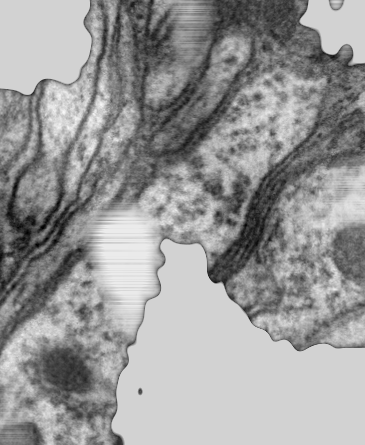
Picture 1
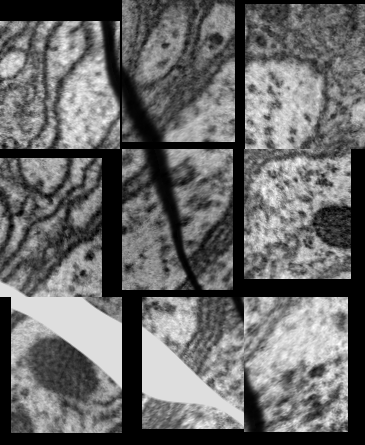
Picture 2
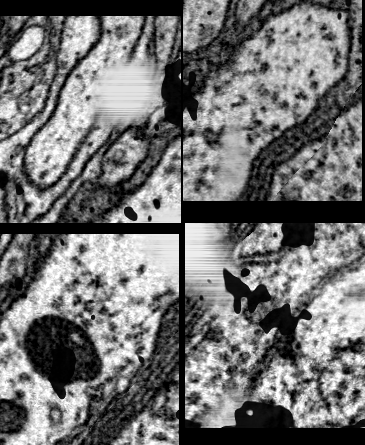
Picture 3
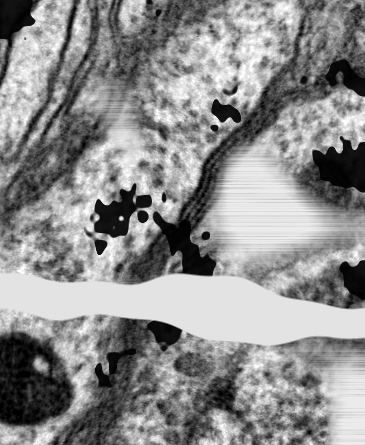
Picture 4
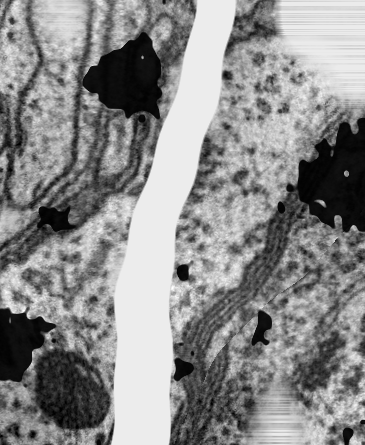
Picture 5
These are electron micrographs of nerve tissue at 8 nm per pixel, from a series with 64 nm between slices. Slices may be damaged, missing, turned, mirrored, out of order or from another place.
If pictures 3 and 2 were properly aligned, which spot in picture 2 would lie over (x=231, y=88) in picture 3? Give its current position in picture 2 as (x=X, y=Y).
(x=201, y=109)

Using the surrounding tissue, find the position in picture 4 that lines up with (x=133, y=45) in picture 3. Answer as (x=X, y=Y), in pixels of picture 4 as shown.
(x=73, y=2)

